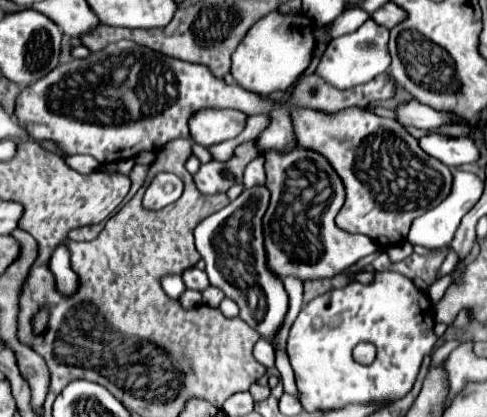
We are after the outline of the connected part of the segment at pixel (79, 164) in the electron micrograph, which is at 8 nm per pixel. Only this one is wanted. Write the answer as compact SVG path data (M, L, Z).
M70 155L70 157L66 157L66 163L68 163L68 167L72 167L78 173L92 173L100 167L100 163L96 163L96 159L92 159L88 155Z

